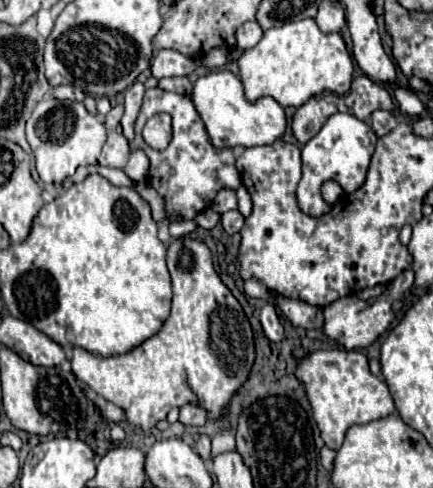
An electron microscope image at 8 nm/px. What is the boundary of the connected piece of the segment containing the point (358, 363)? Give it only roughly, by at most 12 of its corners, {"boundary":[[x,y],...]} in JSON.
{"boundary":[[361,351],[297,367],[325,445],[395,411]]}

